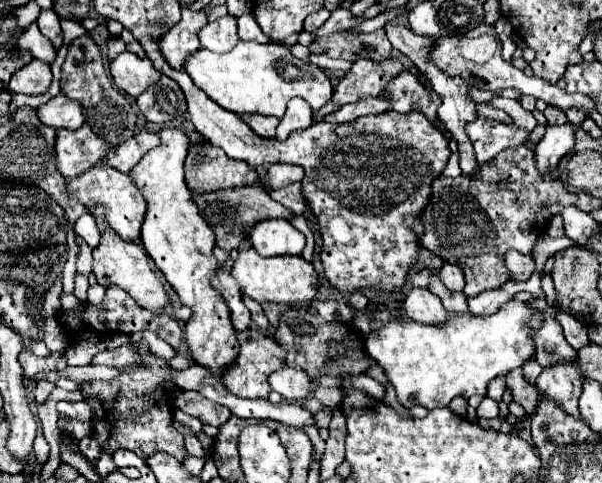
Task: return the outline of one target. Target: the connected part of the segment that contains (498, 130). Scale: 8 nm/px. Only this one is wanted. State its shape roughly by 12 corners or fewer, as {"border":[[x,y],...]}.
{"border":[[480,113],[466,131],[478,163],[526,143],[526,129]]}

